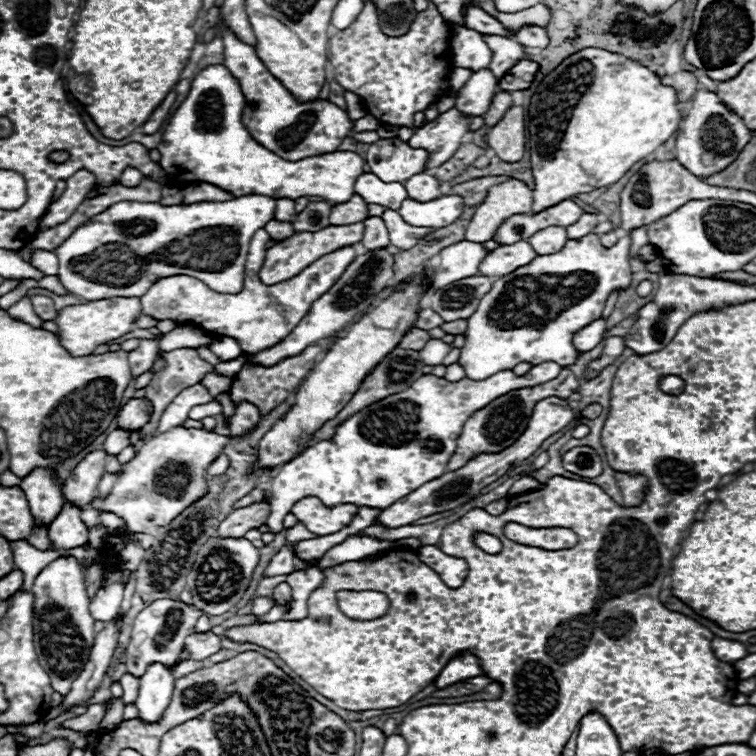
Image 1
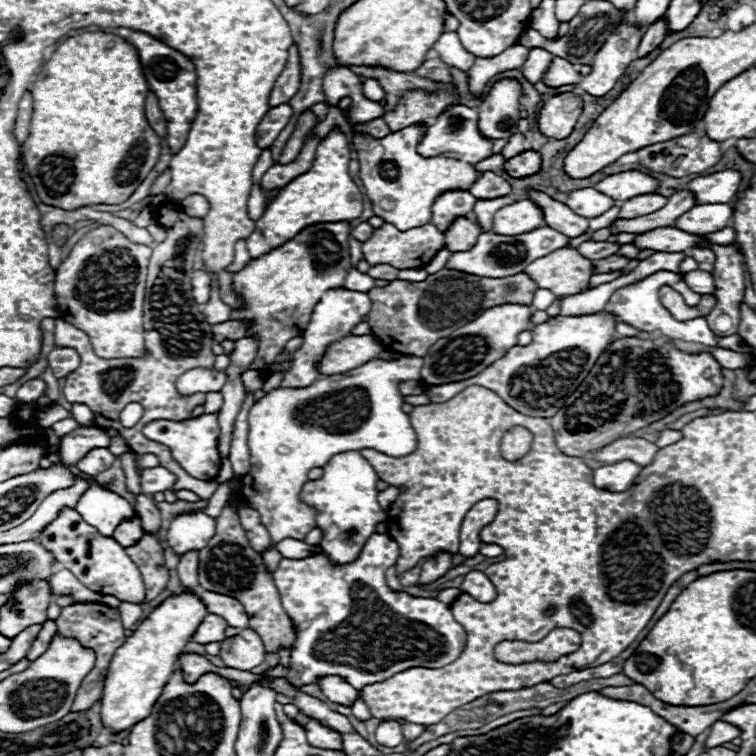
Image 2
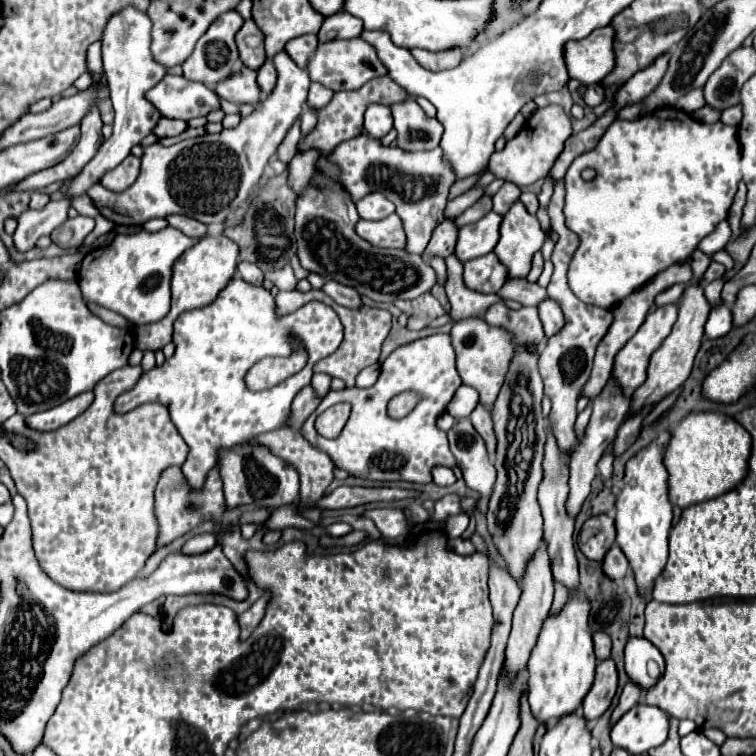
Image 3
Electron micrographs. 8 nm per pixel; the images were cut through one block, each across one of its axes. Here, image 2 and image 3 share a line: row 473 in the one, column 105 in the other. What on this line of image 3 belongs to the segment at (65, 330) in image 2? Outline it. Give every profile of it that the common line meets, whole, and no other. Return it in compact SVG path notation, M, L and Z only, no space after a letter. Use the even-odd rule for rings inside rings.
M130 154L128 158L124 158L124 162L120 162L120 166L116 166L114 170L108 170L102 176L102 184L114 192L120 192L120 190L126 190L130 184L134 184L134 180L138 178L138 172L140 172L140 158Z

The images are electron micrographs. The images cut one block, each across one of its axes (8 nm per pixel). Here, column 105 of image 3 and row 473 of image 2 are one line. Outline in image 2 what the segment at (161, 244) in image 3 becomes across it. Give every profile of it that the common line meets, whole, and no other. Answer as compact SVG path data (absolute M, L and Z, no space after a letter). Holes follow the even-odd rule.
M418 356L372 360L370 366L354 368L354 372L322 376L308 388L276 388L250 408L248 448L252 466L240 480L240 492L260 512L274 542L284 538L304 540L316 528L314 510L298 498L312 468L320 468L332 456L356 448L372 448L394 458L414 452L416 432L402 410L404 398L398 384L420 380L420 368L422 358Z

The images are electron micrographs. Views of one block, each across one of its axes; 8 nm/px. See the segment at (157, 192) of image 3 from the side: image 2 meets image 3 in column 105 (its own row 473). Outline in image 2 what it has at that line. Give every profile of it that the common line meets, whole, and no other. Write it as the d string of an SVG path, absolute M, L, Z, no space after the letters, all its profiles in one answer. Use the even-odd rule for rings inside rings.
M202 414L198 418L182 420L182 422L170 422L170 420L156 420L150 422L144 428L146 438L162 442L170 448L174 460L182 470L186 470L190 476L200 480L212 480L216 478L214 472L220 470L220 454L218 454L218 414Z

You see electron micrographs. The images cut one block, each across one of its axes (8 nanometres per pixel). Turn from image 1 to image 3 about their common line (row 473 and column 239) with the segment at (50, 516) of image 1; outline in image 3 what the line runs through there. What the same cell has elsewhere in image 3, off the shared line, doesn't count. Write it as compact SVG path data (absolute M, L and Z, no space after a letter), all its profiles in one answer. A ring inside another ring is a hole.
M244 20L244 26L236 34L236 44L240 50L240 58L248 68L258 70L266 62L264 34L254 26L252 20Z

